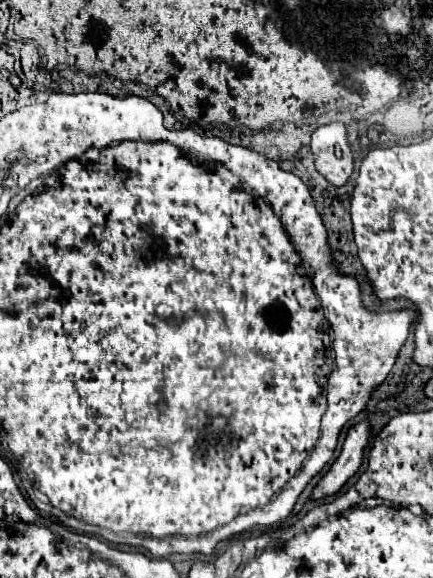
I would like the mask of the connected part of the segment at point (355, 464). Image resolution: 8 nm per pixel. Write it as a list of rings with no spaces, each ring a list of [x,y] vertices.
[[[361,421],[347,433],[347,439],[343,443],[341,455],[335,459],[335,463],[325,473],[325,477],[315,485],[315,489],[311,493],[311,499],[319,501],[319,499],[335,495],[335,493],[339,493],[343,489],[343,485],[361,467],[363,449],[367,445],[367,439],[369,439],[369,423]]]

